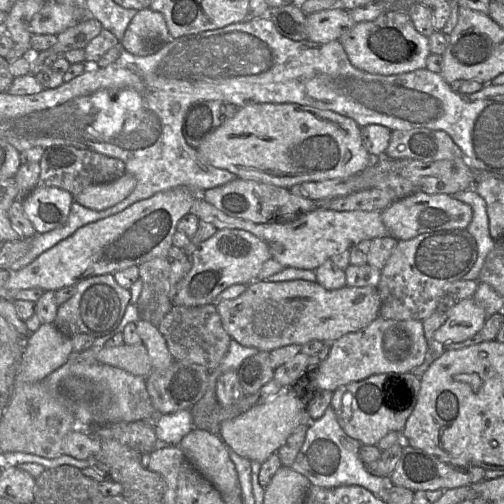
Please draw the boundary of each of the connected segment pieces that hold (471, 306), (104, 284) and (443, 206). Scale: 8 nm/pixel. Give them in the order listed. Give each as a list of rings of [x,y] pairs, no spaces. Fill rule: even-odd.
[[[473,297],[458,300],[445,323],[434,333],[434,341],[441,344],[462,342],[479,332],[486,320],[484,309],[475,303]]]
[[[113,274],[89,277],[80,281],[74,295],[58,306],[54,324],[70,337],[76,334],[88,334],[94,338],[106,336],[107,333],[113,335],[117,332],[130,301],[130,290],[120,286]]]
[[[419,191],[392,203],[381,211],[381,219],[389,236],[400,240],[438,230],[467,229],[473,217],[471,206],[447,194],[427,194]]]

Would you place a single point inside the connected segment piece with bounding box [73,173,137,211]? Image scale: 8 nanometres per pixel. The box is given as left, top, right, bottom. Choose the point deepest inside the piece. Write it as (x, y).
(98, 197)

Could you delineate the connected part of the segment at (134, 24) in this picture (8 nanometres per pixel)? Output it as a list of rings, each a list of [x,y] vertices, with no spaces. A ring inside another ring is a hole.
[[[151,8],[139,10],[121,40],[121,46],[136,56],[147,56],[170,41],[171,35],[162,13]]]

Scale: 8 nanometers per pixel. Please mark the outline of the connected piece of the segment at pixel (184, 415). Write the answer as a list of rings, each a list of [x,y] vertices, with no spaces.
[[[190,410],[158,415],[154,423],[157,440],[179,445],[182,438],[194,429]]]

